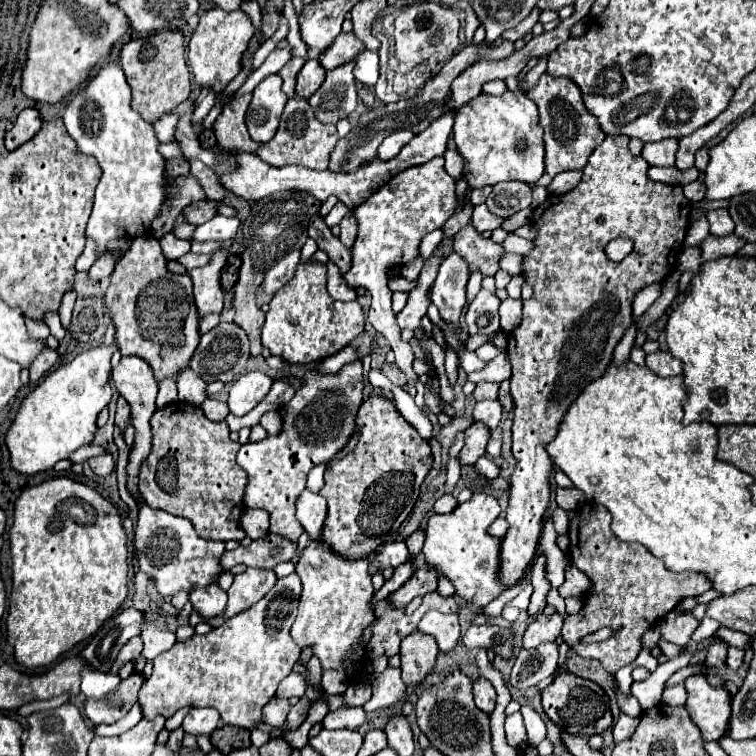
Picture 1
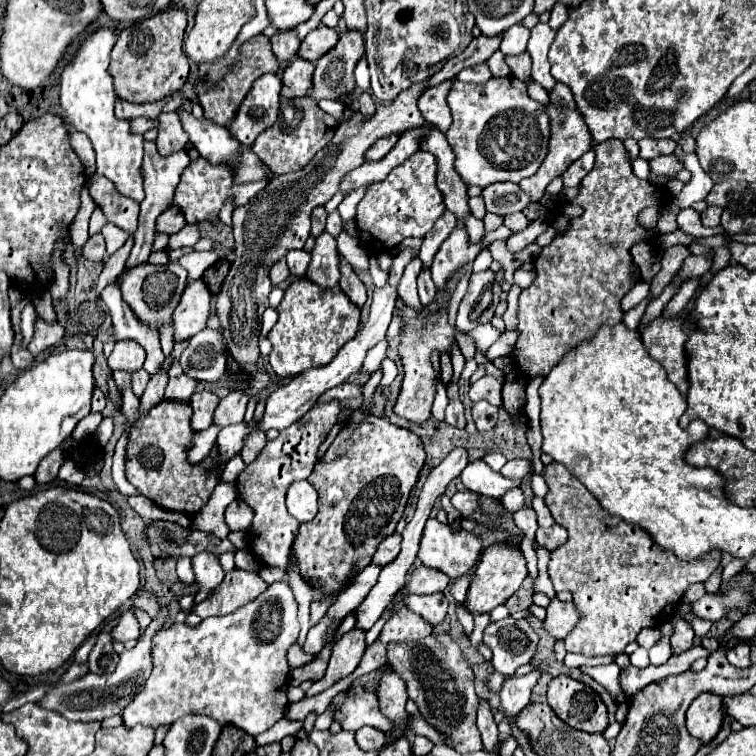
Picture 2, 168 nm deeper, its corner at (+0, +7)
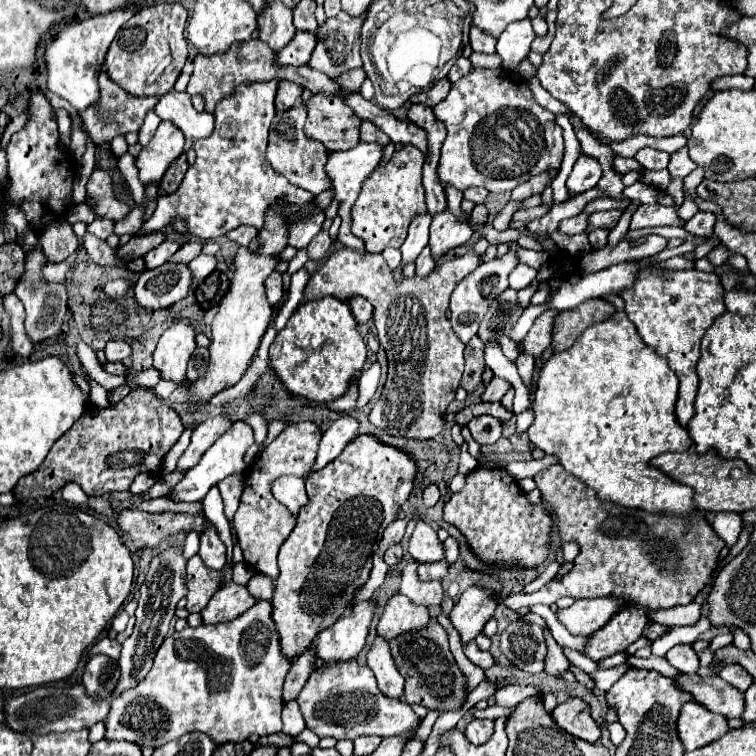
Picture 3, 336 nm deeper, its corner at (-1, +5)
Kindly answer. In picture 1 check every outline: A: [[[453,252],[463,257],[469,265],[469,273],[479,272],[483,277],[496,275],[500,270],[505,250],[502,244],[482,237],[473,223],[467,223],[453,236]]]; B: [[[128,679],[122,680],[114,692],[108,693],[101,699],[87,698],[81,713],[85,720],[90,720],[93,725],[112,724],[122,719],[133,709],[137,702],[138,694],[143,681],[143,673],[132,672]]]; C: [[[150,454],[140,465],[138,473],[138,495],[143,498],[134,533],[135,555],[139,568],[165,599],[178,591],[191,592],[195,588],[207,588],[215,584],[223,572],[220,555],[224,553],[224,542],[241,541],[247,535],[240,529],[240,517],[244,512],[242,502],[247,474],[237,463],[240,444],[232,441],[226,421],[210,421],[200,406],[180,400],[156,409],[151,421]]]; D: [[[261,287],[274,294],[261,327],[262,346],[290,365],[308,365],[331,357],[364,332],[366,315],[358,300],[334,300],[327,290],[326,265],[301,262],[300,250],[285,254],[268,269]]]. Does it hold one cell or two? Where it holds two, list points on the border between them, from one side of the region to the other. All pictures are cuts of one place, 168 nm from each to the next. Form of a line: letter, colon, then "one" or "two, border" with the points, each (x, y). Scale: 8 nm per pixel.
A: one
B: one
C: two, border (143, 502), (151, 508), (161, 509), (176, 516), (183, 516), (200, 536), (223, 542)
D: two, border (301, 262), (295, 268), (294, 274), (275, 294)

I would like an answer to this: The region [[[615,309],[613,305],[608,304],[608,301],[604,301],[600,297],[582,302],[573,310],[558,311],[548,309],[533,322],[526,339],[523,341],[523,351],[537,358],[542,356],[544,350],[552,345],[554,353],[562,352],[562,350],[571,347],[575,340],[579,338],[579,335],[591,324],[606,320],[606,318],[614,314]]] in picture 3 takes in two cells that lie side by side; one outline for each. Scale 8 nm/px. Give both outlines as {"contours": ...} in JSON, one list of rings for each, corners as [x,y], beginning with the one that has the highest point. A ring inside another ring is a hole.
{"contours":[[[[597,297],[579,304],[573,310],[562,310],[555,317],[552,330],[552,348],[554,353],[571,347],[579,335],[591,324],[609,318],[615,312],[613,305]]],[[[548,309],[537,317],[523,341],[523,351],[535,358],[542,356],[544,350],[552,345],[553,325],[559,314],[558,310]]]]}

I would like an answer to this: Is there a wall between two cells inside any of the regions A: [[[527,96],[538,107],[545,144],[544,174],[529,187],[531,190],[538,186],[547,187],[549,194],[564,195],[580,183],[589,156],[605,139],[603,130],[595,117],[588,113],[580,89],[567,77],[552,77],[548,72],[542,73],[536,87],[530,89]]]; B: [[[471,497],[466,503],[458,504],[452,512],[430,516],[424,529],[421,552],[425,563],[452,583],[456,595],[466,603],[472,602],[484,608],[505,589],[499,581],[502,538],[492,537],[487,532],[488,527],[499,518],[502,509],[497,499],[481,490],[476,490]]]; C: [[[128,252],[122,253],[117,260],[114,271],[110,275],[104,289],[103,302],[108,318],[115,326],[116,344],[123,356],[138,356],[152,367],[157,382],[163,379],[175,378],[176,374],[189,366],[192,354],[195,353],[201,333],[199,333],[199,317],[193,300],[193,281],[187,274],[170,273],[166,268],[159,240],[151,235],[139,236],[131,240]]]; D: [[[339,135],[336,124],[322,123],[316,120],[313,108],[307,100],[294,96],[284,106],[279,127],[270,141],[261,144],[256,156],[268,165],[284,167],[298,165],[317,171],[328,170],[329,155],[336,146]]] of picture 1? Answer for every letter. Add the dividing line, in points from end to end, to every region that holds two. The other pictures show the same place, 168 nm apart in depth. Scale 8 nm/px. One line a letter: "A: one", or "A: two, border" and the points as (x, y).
A: two, border (582, 170), (570, 169), (560, 172), (547, 185), (547, 188)
B: one
C: one
D: one

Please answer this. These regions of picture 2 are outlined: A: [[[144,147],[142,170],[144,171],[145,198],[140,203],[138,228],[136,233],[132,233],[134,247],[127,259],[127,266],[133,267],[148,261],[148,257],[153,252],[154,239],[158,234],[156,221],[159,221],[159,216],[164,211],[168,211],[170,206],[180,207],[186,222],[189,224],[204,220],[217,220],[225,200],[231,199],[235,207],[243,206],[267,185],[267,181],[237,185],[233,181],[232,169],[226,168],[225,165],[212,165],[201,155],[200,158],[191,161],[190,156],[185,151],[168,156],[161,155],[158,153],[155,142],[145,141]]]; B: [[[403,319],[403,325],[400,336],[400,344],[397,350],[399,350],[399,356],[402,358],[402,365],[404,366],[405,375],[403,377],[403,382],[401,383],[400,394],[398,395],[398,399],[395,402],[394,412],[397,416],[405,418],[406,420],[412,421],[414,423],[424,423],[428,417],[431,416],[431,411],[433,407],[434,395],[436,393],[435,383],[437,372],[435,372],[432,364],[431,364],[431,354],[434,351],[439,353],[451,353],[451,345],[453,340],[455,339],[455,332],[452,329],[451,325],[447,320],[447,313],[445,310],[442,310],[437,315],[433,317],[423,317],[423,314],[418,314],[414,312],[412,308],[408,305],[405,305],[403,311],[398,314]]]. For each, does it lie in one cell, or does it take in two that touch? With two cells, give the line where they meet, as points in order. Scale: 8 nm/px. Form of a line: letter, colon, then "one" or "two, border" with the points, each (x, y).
A: two, border (191, 161), (181, 173), (179, 183), (175, 188), (173, 204)
B: one

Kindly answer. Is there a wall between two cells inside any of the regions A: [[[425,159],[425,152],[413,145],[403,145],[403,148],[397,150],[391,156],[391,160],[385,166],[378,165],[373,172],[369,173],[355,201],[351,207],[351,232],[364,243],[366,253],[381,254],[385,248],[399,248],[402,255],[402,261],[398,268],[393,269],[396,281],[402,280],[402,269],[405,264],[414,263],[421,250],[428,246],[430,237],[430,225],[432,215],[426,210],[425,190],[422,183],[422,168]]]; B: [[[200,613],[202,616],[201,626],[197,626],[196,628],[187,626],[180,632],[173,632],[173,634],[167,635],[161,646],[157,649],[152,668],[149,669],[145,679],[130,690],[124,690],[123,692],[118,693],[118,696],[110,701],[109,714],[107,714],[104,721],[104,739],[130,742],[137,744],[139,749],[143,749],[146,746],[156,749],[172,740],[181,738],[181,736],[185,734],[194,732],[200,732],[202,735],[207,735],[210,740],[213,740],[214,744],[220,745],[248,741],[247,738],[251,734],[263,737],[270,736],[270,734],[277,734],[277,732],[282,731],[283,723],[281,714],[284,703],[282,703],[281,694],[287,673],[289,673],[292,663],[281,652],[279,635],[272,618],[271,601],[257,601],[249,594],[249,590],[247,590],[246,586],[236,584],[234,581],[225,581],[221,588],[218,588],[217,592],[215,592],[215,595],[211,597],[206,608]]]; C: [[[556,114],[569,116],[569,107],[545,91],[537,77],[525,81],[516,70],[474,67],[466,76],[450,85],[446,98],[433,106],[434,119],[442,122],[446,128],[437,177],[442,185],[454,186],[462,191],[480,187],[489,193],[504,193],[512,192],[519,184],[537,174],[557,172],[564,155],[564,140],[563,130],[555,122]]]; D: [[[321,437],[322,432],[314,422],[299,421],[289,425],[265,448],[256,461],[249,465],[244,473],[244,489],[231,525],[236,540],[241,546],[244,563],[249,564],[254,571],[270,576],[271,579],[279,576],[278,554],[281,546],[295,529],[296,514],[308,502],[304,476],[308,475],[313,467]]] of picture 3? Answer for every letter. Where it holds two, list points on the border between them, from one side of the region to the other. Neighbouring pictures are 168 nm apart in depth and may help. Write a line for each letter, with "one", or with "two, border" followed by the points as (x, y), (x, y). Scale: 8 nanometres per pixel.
A: two, border (425, 210), (417, 212), (410, 219), (400, 249)
B: two, border (257, 602), (229, 621), (202, 624)
C: two, border (528, 81), (527, 84), (532, 91), (534, 99), (554, 115)
D: two, border (303, 477), (294, 474), (280, 475), (269, 485), (269, 491), (272, 495), (295, 515)

